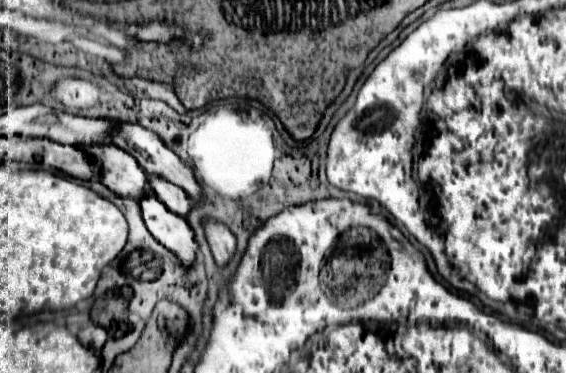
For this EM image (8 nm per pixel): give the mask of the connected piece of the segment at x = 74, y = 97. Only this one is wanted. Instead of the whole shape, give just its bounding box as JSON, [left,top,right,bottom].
[55,78,101,108]

